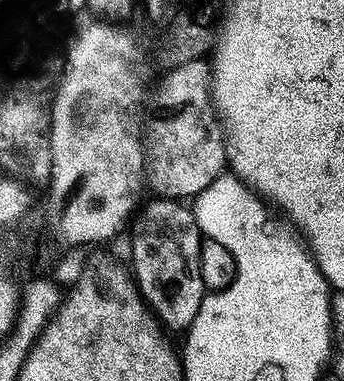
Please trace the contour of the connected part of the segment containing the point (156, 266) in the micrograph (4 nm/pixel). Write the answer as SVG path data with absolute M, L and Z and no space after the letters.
M152 200L133 222L132 270L140 296L167 332L185 334L191 329L205 301L208 288L204 276L206 239L195 212L179 201Z

